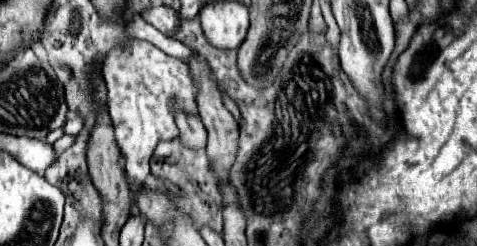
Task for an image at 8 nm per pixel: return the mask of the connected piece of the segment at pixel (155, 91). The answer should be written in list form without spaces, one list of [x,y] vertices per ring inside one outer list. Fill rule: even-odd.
[[[133,40],[123,48],[113,48],[105,58],[103,78],[107,86],[107,106],[115,128],[115,140],[125,156],[125,172],[129,182],[139,188],[151,174],[149,158],[157,142],[179,136],[175,110],[199,116],[197,84],[189,74],[187,64],[165,56],[165,52],[153,48],[153,44],[145,40]]]

